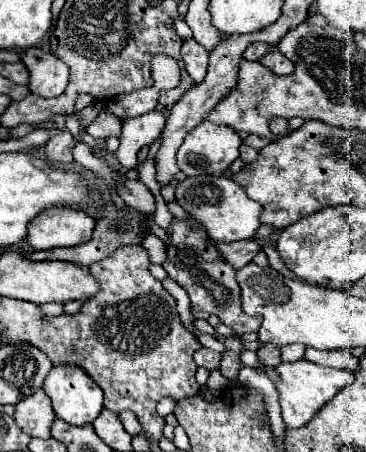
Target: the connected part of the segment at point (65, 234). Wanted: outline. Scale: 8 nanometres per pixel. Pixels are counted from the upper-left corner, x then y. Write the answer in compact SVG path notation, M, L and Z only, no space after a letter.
M46 210L28 226L28 244L34 250L78 246L92 238L96 220L84 210Z

